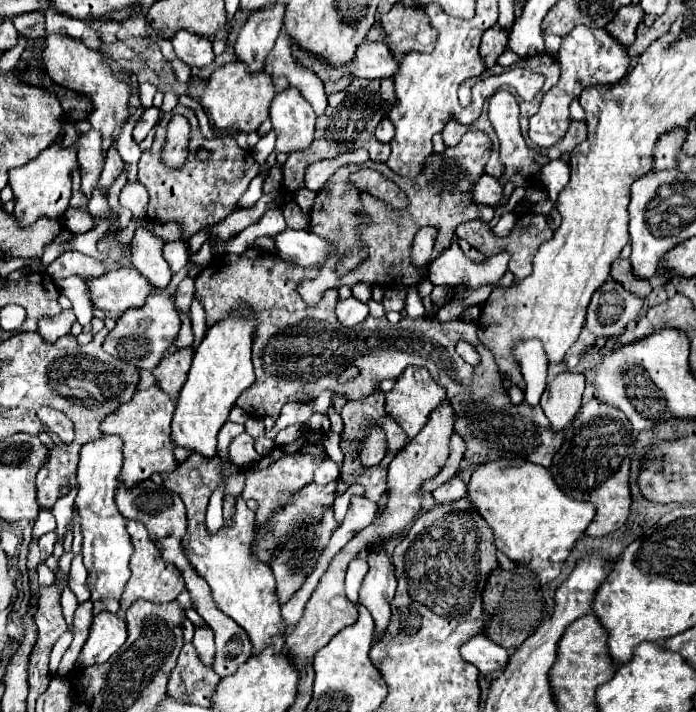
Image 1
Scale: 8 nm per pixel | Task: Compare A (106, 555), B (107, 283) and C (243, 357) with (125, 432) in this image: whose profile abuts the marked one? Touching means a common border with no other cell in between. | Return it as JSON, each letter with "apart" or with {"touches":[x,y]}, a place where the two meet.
{"A":{"touches":[121,452]},"B":"apart","C":{"touches":[170,423]}}

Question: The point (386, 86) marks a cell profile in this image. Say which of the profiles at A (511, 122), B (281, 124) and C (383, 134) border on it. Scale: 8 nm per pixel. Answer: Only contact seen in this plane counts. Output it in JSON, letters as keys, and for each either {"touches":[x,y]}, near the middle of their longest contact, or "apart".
{"A":"apart","B":{"touches":[312,139]},"C":{"touches":[375,132]}}

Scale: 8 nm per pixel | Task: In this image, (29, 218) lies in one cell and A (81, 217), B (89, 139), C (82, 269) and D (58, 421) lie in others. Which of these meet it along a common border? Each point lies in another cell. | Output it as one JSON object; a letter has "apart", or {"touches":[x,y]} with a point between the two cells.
{"A":{"touches":[64,213]},"B":{"touches":[76,156]},"C":"apart","D":"apart"}

